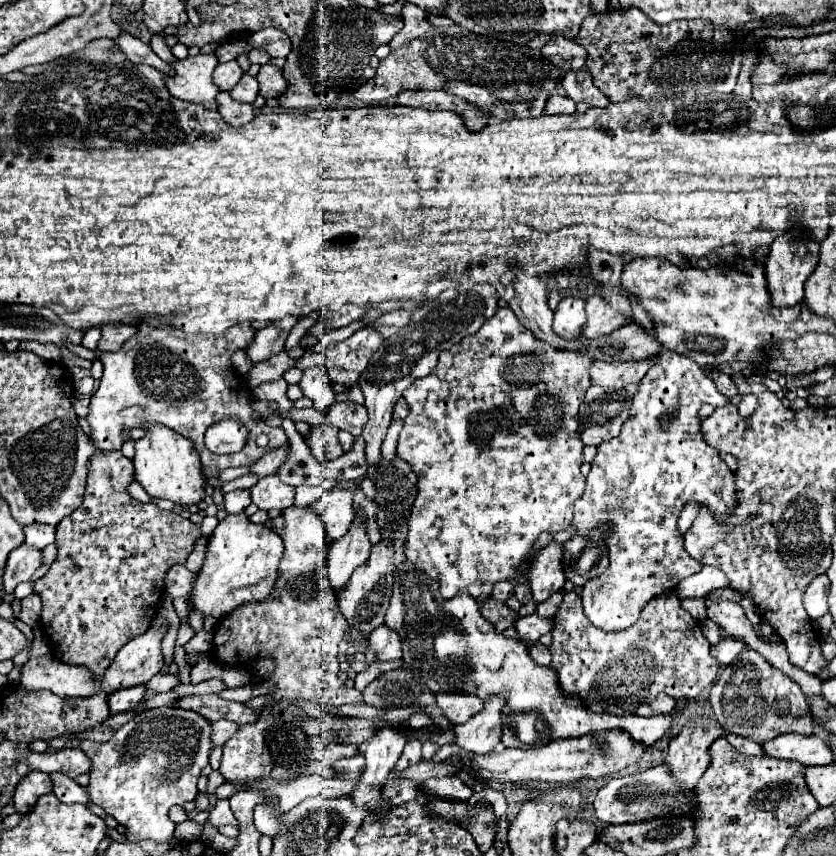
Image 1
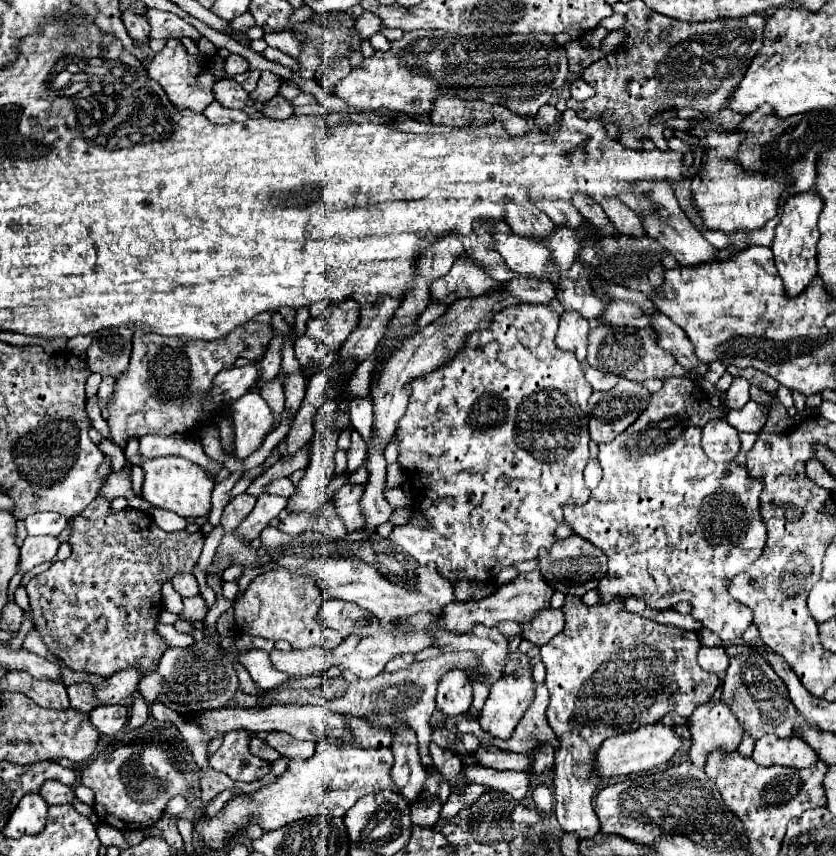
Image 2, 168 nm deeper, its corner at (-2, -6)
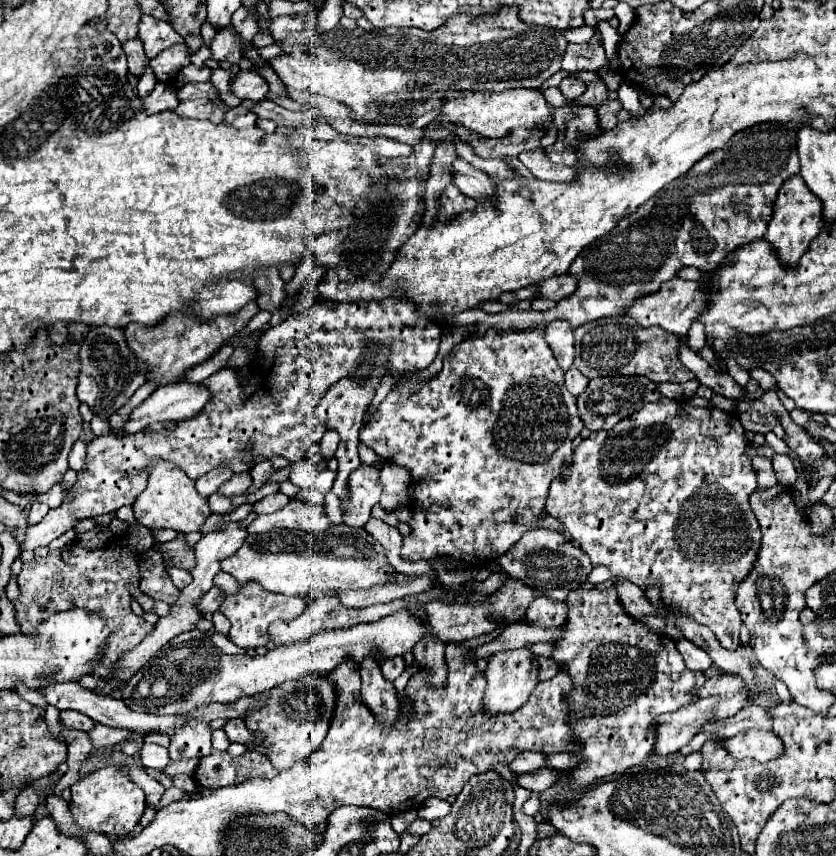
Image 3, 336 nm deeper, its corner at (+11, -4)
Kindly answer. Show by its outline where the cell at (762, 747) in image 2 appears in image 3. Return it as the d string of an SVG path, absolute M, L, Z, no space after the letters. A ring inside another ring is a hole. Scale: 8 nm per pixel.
M744 730L732 738L726 738L726 748L736 760L752 758L758 762L768 762L780 756L782 740L768 730Z

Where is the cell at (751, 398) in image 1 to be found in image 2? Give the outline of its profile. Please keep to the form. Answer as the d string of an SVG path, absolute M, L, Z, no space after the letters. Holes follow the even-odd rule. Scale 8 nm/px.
M671 376L663 380L663 388L649 398L649 408L613 442L599 444L599 462L603 478L583 506L565 506L565 524L573 534L589 540L607 554L609 570L599 582L599 604L613 598L641 598L647 608L665 610L677 602L691 602L693 616L721 640L741 638L753 616L747 606L729 596L729 580L743 572L763 550L767 540L765 524L759 516L761 484L749 480L745 468L735 462L711 462L701 450L701 430L713 418L725 418L741 432L761 432L767 420L763 404L749 400L741 410L721 414L711 406L703 390L687 376Z

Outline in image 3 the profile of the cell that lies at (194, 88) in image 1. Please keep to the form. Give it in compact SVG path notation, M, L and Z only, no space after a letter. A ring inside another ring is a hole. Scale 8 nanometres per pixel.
M158 82L156 88L152 90L152 94L144 98L144 110L148 114L156 114L156 112L164 112L164 110L174 110L178 106L176 90L178 88L172 82Z

